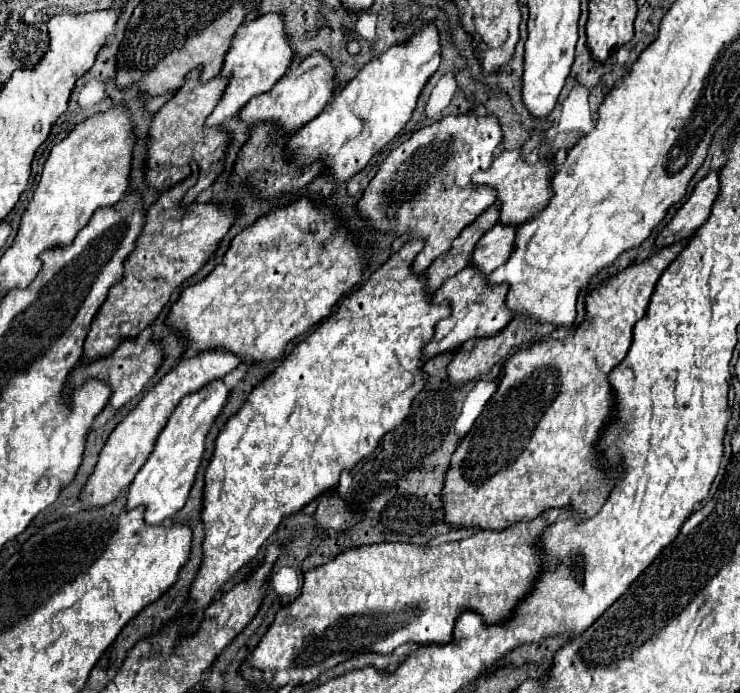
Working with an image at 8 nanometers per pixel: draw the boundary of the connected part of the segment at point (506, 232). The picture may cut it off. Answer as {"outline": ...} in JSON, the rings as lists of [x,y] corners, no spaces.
{"outline":[[[494,225],[478,241],[478,247],[474,247],[474,255],[470,257],[468,265],[474,265],[474,269],[480,275],[490,275],[510,257],[510,251],[514,249],[514,237],[516,237],[514,227]]]}

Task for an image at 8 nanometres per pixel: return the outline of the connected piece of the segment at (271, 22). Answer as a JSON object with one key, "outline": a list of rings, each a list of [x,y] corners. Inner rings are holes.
{"outline":[[[274,13],[262,15],[262,17],[248,21],[246,25],[238,27],[238,31],[230,43],[230,49],[224,57],[222,71],[220,71],[220,77],[228,79],[228,85],[224,89],[222,99],[214,107],[214,111],[208,115],[204,127],[214,129],[214,127],[222,125],[226,119],[238,117],[240,109],[252,97],[258,97],[274,87],[274,83],[286,73],[290,61],[292,61],[292,49],[284,35],[284,25],[282,25],[280,15],[274,15]]]}

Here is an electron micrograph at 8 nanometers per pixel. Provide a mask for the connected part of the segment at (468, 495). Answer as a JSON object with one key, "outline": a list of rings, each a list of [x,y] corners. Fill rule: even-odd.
{"outline":[[[686,241],[658,251],[638,265],[632,263],[598,287],[586,299],[586,317],[584,323],[578,325],[576,335],[562,341],[546,339],[528,349],[520,349],[506,361],[496,393],[452,453],[452,465],[444,475],[440,499],[448,527],[502,531],[516,521],[536,519],[548,507],[566,507],[576,521],[586,521],[602,507],[606,493],[614,485],[614,479],[594,467],[594,441],[612,407],[612,389],[606,377],[626,357],[632,327],[644,317],[658,277],[684,245]]]}

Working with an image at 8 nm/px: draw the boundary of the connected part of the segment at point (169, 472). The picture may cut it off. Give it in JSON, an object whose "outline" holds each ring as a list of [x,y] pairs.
{"outline":[[[214,381],[182,399],[182,403],[170,415],[162,433],[158,435],[154,451],[150,453],[146,465],[142,465],[132,485],[128,487],[124,507],[126,511],[144,507],[144,521],[148,525],[160,525],[170,521],[184,507],[204,453],[206,433],[210,431],[210,425],[216,419],[216,415],[222,411],[226,399],[228,389],[222,381]]]}

